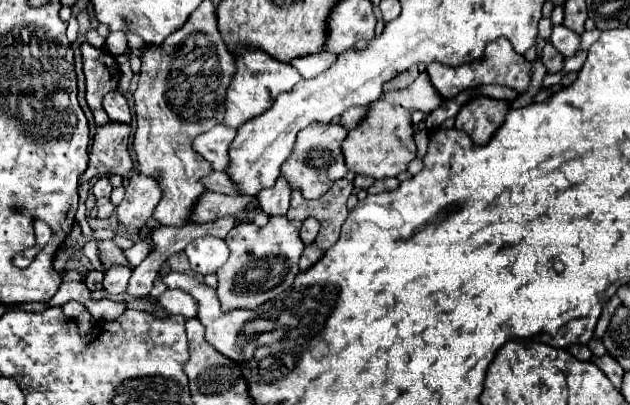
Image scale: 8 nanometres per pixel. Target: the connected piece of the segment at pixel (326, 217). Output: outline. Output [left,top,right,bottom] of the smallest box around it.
[286,178,352,252]

